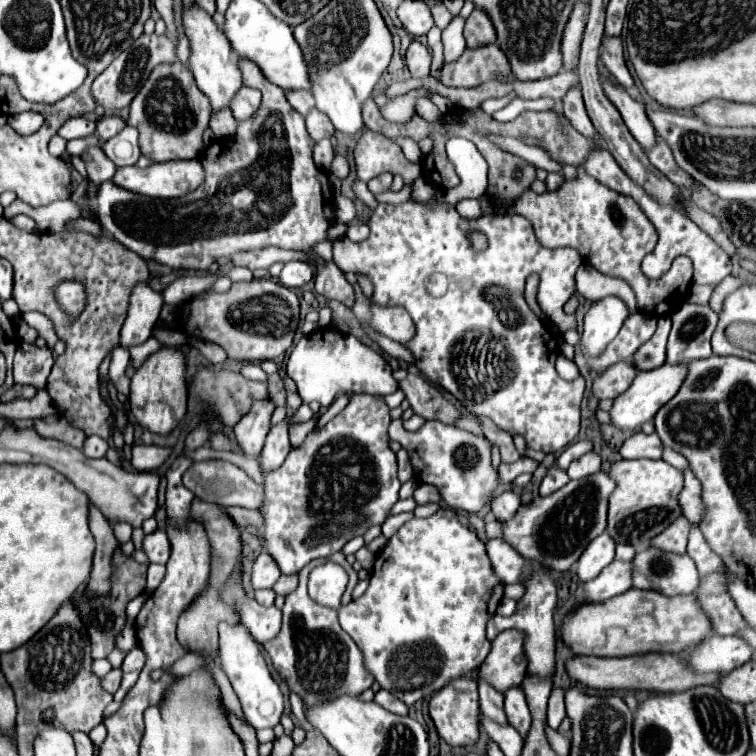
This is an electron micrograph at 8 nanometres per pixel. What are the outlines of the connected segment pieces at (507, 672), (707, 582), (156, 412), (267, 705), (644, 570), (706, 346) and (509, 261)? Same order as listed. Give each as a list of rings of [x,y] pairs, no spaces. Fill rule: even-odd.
[[[506,630],[496,636],[492,650],[480,668],[480,678],[504,692],[518,686],[526,674],[528,660],[524,656],[524,632]]]
[[[710,574],[698,588],[698,600],[702,608],[712,618],[714,632],[720,636],[736,634],[740,630],[748,630],[748,622],[736,608],[734,600],[728,596],[724,578],[720,574]]]
[[[162,348],[152,354],[132,376],[128,408],[136,422],[152,434],[168,436],[186,416],[186,366],[184,354],[176,348]]]
[[[220,622],[218,630],[220,630],[218,660],[222,664],[222,670],[226,672],[226,676],[232,682],[232,688],[242,704],[242,712],[244,712],[248,724],[256,730],[274,728],[280,722],[280,716],[284,710],[284,698],[282,698],[280,686],[274,682],[274,678],[268,670],[268,664],[264,660],[264,654],[260,652],[258,642],[252,638],[248,628],[242,626],[240,622],[236,622],[236,624]]]
[[[648,546],[632,560],[632,586],[656,590],[666,596],[696,592],[696,564],[688,554],[674,554]]]
[[[682,304],[672,314],[672,332],[668,338],[668,364],[690,362],[712,356],[710,338],[714,334],[718,316],[710,306]]]
[[[404,202],[404,204],[378,204],[378,208],[374,210],[372,214],[372,220],[370,220],[370,230],[372,230],[372,236],[368,236],[366,240],[362,242],[352,242],[348,240],[346,236],[338,238],[334,242],[334,260],[336,264],[340,264],[342,270],[350,270],[350,272],[358,272],[362,276],[366,276],[372,284],[374,284],[374,300],[378,304],[400,304],[408,310],[408,314],[412,316],[414,324],[416,324],[416,336],[406,344],[406,348],[414,354],[416,358],[416,366],[420,368],[422,374],[426,374],[432,382],[440,384],[442,388],[446,388],[450,394],[454,394],[462,406],[466,406],[468,412],[472,414],[478,414],[478,416],[488,416],[492,418],[500,428],[504,428],[506,432],[518,432],[526,438],[526,444],[534,450],[542,450],[544,454],[550,454],[550,452],[560,452],[562,448],[566,448],[578,434],[581,423],[580,406],[582,402],[582,394],[584,394],[584,380],[562,380],[554,368],[554,362],[556,362],[559,356],[559,348],[557,341],[553,338],[549,330],[544,328],[544,324],[536,318],[536,314],[532,314],[532,310],[528,308],[526,300],[524,300],[524,282],[528,278],[528,274],[537,273],[540,274],[540,290],[538,290],[538,304],[542,308],[542,312],[548,314],[548,318],[562,330],[566,332],[568,326],[570,328],[576,328],[576,318],[574,316],[568,316],[564,314],[562,306],[568,302],[570,296],[576,294],[575,274],[577,269],[583,264],[584,259],[576,252],[576,250],[570,250],[570,248],[560,248],[560,250],[550,250],[550,248],[544,248],[540,244],[540,240],[536,240],[536,234],[532,232],[532,224],[528,224],[528,220],[524,216],[492,216],[492,214],[486,214],[482,216],[480,220],[466,220],[462,218],[454,206],[434,206],[434,208],[426,208],[418,202]],[[470,232],[482,232],[486,238],[488,238],[488,248],[484,252],[476,252],[472,248],[472,242],[468,240],[468,234]]]

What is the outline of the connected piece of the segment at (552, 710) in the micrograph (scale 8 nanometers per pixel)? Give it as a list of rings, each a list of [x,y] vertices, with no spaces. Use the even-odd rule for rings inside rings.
[[[556,686],[552,690],[552,696],[550,696],[550,702],[548,702],[548,726],[550,728],[558,728],[560,722],[566,718],[566,712],[564,712],[564,688],[562,686]]]

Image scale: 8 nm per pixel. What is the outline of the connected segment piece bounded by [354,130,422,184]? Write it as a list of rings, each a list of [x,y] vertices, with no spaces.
[[[364,132],[354,148],[356,156],[356,176],[362,182],[372,180],[374,176],[382,172],[402,174],[406,184],[412,184],[420,174],[422,168],[418,164],[412,164],[404,158],[402,150],[390,142],[384,134],[378,132]]]

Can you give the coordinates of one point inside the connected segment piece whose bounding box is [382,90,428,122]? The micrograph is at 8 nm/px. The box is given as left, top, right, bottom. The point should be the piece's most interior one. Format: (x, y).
(400, 110)

